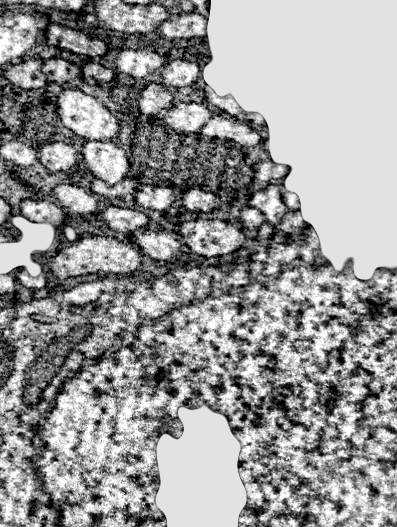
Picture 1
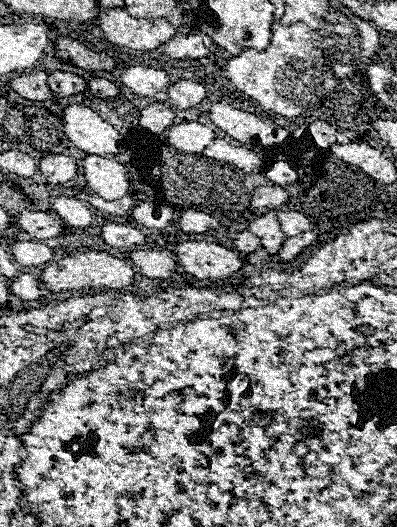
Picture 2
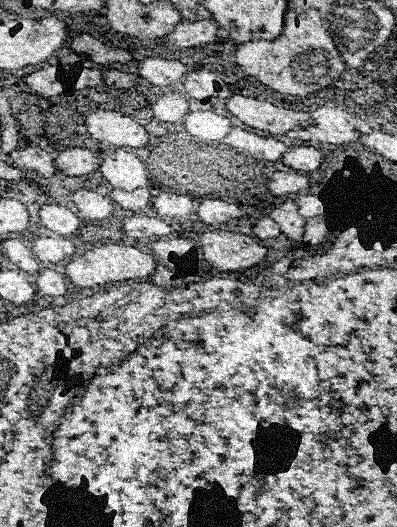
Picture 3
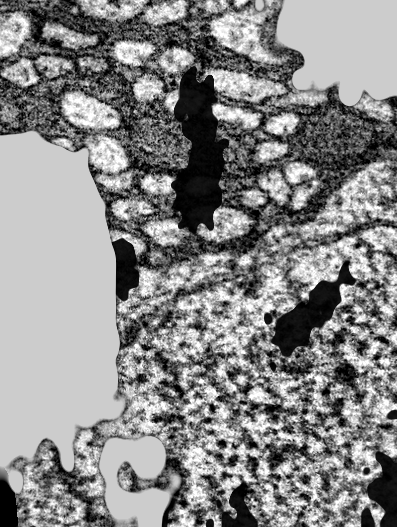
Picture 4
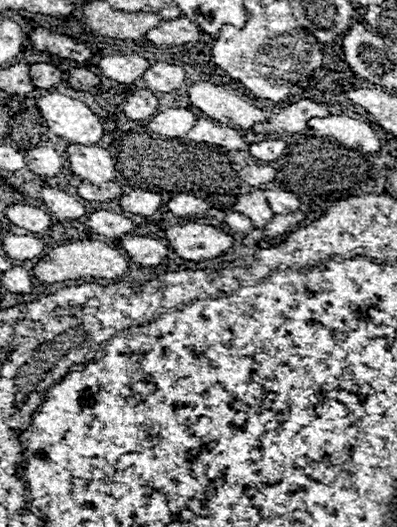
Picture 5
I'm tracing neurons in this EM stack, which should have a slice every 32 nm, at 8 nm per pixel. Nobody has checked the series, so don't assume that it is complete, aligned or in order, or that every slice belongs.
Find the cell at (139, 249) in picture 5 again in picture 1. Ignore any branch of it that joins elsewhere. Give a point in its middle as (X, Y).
(159, 246)

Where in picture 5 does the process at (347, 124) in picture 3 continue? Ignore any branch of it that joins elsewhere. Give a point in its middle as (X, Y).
(295, 119)

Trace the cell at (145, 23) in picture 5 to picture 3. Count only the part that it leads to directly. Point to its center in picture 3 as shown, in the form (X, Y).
(127, 16)

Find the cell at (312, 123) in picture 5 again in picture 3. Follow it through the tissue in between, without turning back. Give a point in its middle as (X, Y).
(395, 150)

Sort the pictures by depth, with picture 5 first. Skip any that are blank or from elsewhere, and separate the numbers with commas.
5, 1, 2, 4, 3

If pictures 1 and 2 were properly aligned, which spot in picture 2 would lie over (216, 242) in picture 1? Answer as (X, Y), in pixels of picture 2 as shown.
(210, 263)

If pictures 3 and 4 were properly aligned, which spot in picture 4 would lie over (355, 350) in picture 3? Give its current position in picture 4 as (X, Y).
(355, 311)

